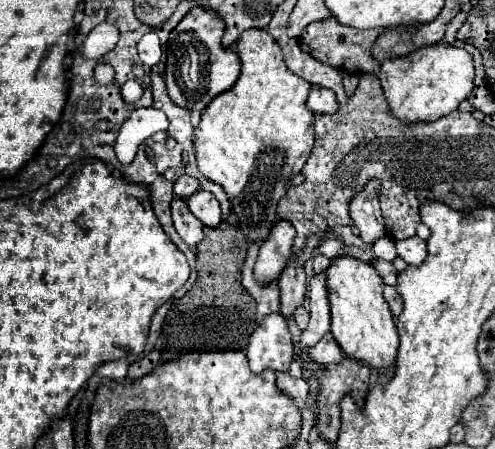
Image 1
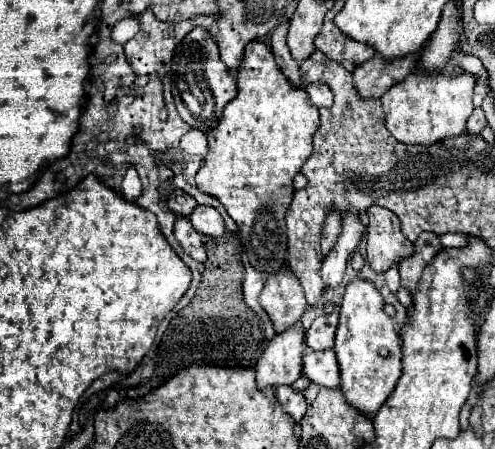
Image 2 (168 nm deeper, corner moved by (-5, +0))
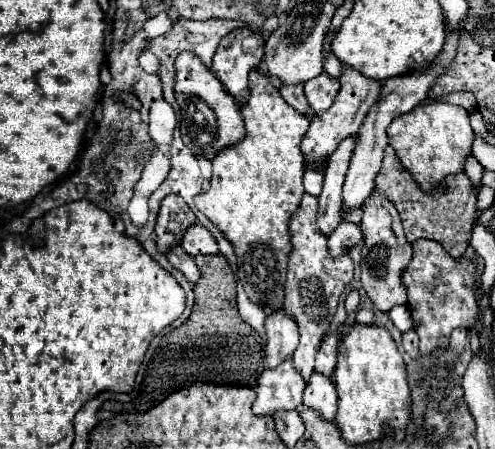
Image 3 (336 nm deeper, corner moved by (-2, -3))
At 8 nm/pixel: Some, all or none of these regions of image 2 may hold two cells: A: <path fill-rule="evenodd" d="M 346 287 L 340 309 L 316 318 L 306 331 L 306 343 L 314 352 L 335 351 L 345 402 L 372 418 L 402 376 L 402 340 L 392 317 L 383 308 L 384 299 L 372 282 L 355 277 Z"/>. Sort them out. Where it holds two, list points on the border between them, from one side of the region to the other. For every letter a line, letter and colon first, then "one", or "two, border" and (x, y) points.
A: two, border (338, 309), (339, 314), (333, 348)

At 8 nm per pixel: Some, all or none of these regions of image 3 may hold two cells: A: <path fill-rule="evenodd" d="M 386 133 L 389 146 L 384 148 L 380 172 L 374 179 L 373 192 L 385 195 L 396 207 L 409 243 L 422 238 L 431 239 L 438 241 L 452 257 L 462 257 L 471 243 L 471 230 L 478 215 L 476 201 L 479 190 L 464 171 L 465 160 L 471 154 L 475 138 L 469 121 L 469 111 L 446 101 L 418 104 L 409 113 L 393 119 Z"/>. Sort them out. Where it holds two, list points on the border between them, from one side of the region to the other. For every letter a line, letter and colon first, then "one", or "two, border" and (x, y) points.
A: two, border (389, 146), (421, 188), (432, 189), (446, 175), (463, 171)

